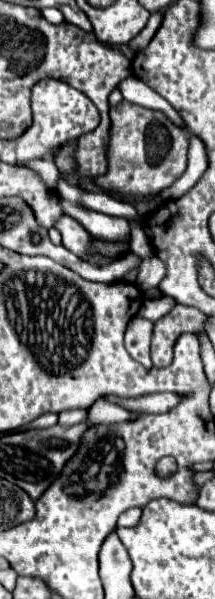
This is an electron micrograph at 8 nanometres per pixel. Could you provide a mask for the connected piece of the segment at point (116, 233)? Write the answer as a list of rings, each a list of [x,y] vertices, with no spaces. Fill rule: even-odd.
[[[60,200],[62,212],[78,220],[92,236],[102,238],[102,240],[114,240],[114,242],[126,242],[130,234],[130,226],[126,218],[116,218],[108,214],[100,214],[88,208],[82,208],[78,204],[72,204],[68,200]]]

